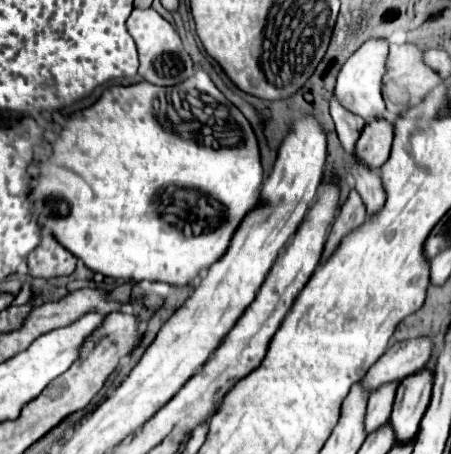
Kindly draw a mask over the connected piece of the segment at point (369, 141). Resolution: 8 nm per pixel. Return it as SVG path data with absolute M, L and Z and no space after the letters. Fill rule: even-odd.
M386 119L370 121L364 127L360 139L356 141L354 157L358 157L362 165L370 165L370 169L382 167L384 161L388 159L392 137L394 137L394 127Z

